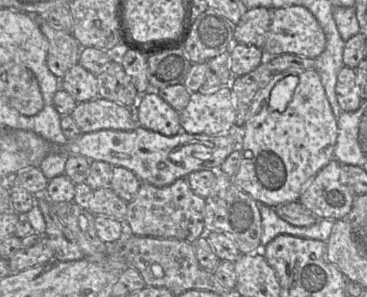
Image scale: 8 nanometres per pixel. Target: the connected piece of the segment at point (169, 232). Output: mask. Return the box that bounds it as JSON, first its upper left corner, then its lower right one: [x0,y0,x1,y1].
[125,178,206,244]

